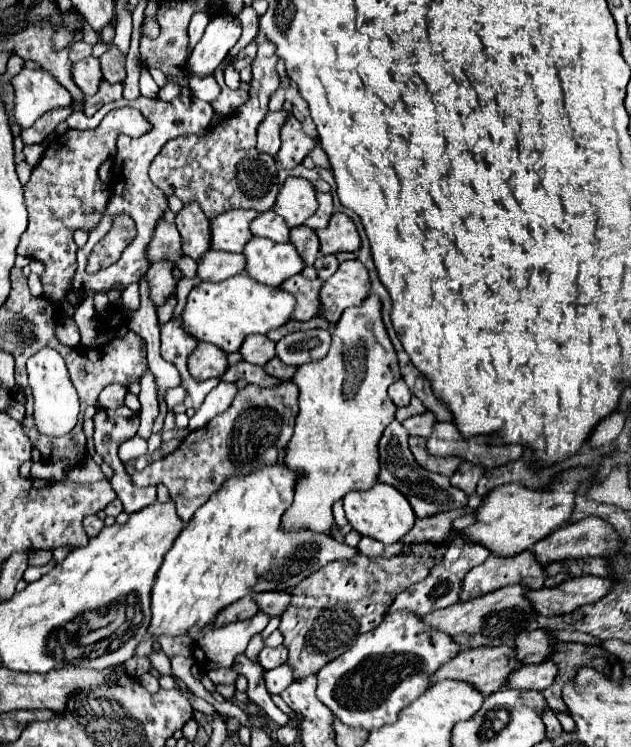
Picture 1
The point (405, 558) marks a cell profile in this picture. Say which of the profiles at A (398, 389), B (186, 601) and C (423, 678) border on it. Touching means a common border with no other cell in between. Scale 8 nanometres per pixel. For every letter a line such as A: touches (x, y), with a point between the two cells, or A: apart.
A: apart
B: touches (324, 566)
C: touches (353, 643)

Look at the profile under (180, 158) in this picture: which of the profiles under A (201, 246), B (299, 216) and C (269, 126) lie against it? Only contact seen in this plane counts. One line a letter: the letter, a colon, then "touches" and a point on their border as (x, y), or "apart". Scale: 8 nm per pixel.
A: touches (200, 208)
B: touches (276, 197)
C: touches (256, 140)

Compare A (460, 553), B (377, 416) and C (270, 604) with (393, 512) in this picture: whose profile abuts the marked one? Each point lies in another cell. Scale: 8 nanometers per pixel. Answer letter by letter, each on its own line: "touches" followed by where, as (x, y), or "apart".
A: apart
B: touches (358, 490)
C: apart

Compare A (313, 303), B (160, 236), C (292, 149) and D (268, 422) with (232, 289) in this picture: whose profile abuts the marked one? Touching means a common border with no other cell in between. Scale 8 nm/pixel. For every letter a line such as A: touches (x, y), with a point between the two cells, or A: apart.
A: touches (295, 298)
B: apart
C: apart
D: apart

